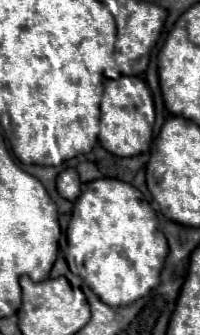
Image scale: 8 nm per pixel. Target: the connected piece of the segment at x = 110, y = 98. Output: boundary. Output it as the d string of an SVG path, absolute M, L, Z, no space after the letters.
M112 79L104 81L100 112L99 141L106 151L118 157L132 157L132 155L148 151L150 139L152 139L152 127L148 125L146 117L134 105L132 95L128 95L118 81L112 81Z

